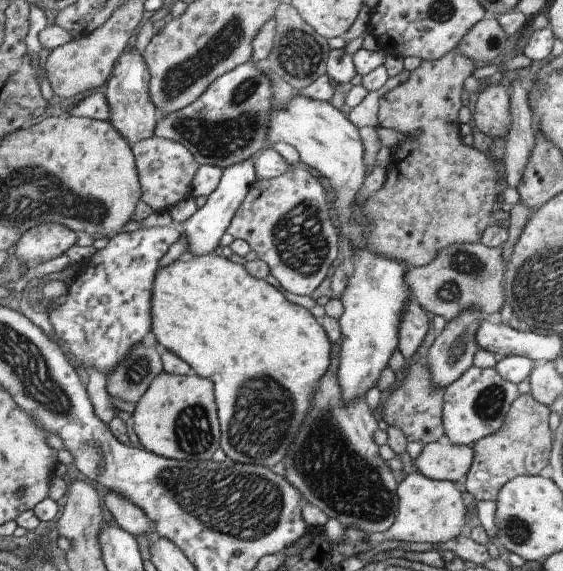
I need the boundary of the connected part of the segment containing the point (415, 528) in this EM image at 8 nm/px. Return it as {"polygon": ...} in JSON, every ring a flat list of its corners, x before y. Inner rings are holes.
{"polygon":[[414,471,400,475,396,485,397,514,393,524,385,530,383,536,387,542,447,542,455,538,465,524,465,504,461,493,452,482,436,481,425,478,424,474]]}

